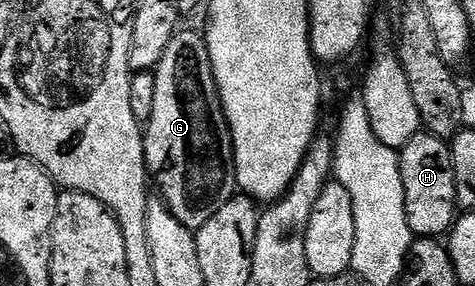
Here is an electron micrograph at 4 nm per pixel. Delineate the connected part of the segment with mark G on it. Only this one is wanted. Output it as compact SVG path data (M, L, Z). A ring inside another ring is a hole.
M177 31L154 69L152 113L143 129L144 163L155 187L160 187L159 197L193 230L219 210L223 188L228 194L237 191L232 135L218 111L219 102L207 39L201 33Z

